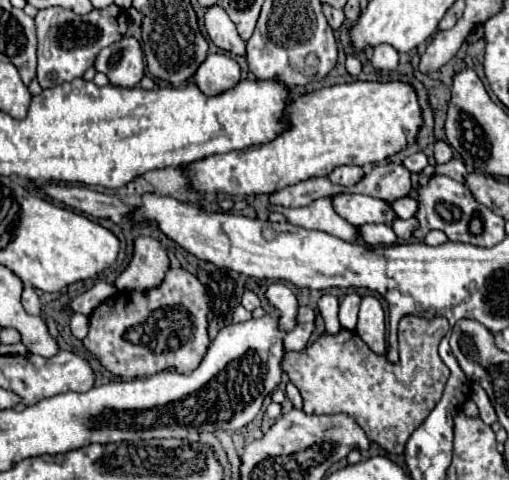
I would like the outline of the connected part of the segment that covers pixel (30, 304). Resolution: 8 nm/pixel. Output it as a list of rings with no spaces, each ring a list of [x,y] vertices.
[[[26,285],[26,287],[24,287],[24,293],[22,293],[22,305],[24,305],[26,313],[30,313],[30,315],[42,315],[42,307],[40,307],[38,295],[36,295],[36,291],[34,291],[32,285]]]

